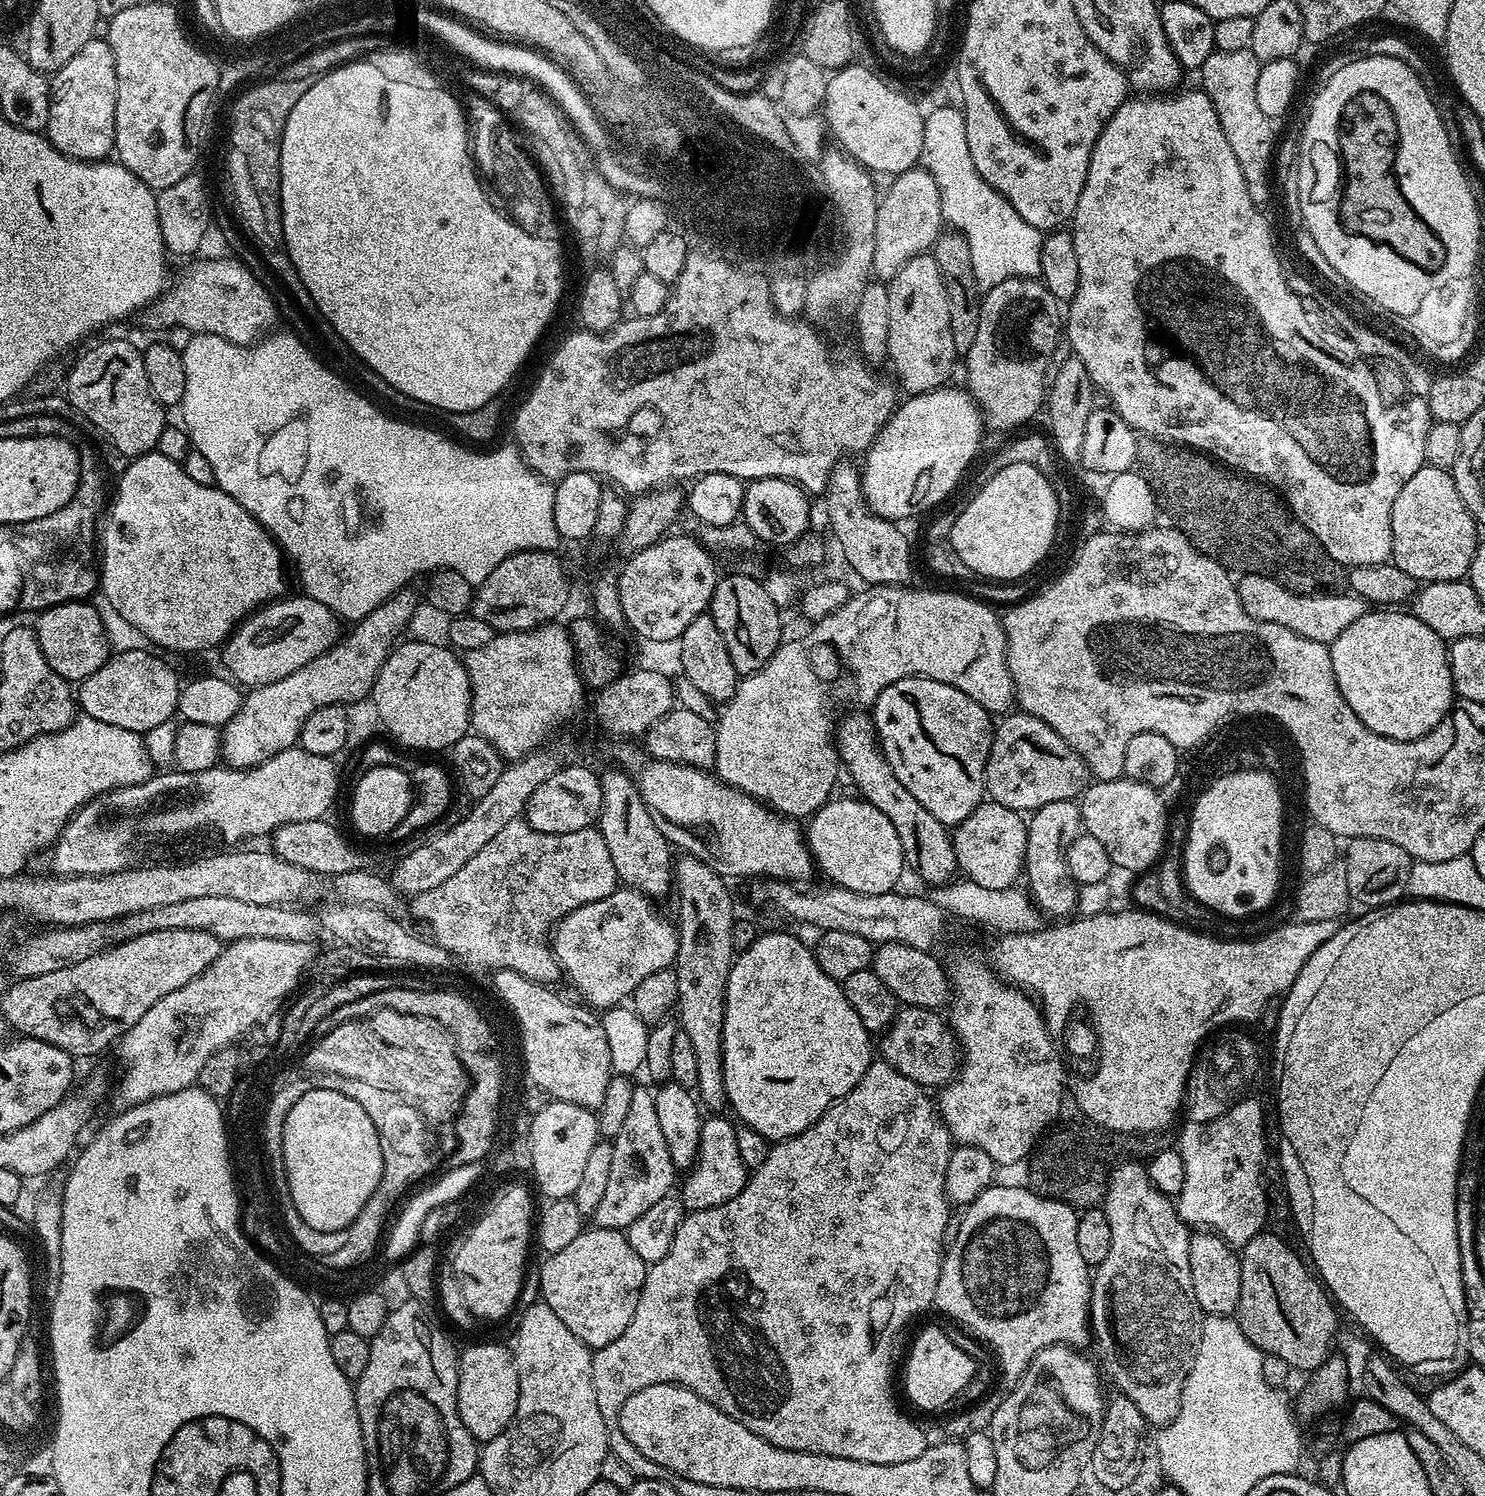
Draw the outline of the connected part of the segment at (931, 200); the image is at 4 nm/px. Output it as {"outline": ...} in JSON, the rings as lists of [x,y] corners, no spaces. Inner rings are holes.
{"outline":[[[922,166],[900,173],[891,181],[888,193],[879,197],[876,206],[876,229],[874,230],[875,279],[887,282],[910,262],[910,258],[923,256],[931,249],[945,227],[942,202],[934,178]]]}

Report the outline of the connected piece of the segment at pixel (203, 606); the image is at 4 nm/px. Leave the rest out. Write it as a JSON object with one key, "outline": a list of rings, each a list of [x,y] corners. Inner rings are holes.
{"outline":[[[158,451],[147,452],[145,456],[135,457],[131,461],[132,464],[124,473],[120,476],[120,485],[116,488],[116,501],[111,501],[110,510],[112,506],[112,513],[108,516],[108,521],[103,521],[102,532],[104,528],[104,573],[98,576],[98,584],[102,589],[103,594],[110,598],[110,603],[117,608],[118,613],[122,614],[123,618],[126,618],[127,622],[132,623],[138,629],[142,630],[143,634],[151,640],[151,643],[155,645],[157,649],[169,648],[172,652],[204,652],[207,648],[219,649],[221,645],[227,641],[228,637],[236,631],[238,625],[247,620],[253,612],[257,611],[261,606],[273,603],[285,595],[284,592],[284,564],[286,565],[285,557],[282,555],[282,549],[275,540],[272,539],[272,535],[268,533],[265,528],[257,522],[256,519],[246,509],[243,508],[238,502],[234,502],[234,498],[230,498],[221,488],[215,486],[202,486],[198,482],[194,482],[194,478],[190,478],[186,473],[184,473],[183,467],[177,461],[171,460],[170,458],[162,458],[162,454]]]}

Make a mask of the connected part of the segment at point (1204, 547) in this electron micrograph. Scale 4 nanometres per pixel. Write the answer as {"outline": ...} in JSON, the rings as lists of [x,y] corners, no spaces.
{"outline":[[[1137,435],[1136,464],[1152,487],[1159,507],[1168,511],[1172,519],[1169,521],[1184,533],[1184,537],[1198,551],[1214,558],[1229,573],[1262,574],[1286,586],[1286,590],[1294,594],[1307,596],[1336,594],[1347,585],[1348,568],[1326,554],[1322,542],[1318,542],[1318,538],[1314,538],[1314,534],[1298,522],[1275,488],[1243,475],[1194,448],[1161,440],[1158,436]]]}

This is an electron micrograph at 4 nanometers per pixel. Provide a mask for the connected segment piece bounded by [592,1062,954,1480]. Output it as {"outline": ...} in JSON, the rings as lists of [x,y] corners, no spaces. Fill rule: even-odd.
{"outline":[[[874,1062],[866,1070],[866,1074],[862,1074],[858,1086],[854,1086],[850,1094],[831,1104],[822,1118],[818,1118],[818,1122],[814,1122],[802,1134],[773,1143],[768,1149],[766,1162],[762,1162],[762,1166],[758,1166],[749,1175],[748,1185],[737,1196],[730,1198],[730,1202],[685,1215],[674,1234],[674,1242],[670,1242],[670,1254],[666,1254],[666,1258],[645,1271],[644,1285],[640,1291],[638,1306],[634,1310],[634,1318],[630,1318],[630,1326],[626,1326],[624,1333],[610,1342],[610,1346],[602,1346],[592,1352],[594,1398],[598,1398],[598,1411],[602,1414],[602,1422],[606,1422],[609,1453],[626,1462],[626,1466],[630,1466],[630,1470],[639,1479],[668,1480],[670,1476],[665,1468],[650,1462],[650,1458],[646,1458],[646,1454],[642,1454],[638,1446],[634,1446],[620,1429],[620,1408],[626,1398],[651,1384],[680,1384],[694,1390],[694,1394],[706,1398],[706,1402],[718,1406],[718,1410],[742,1422],[746,1430],[754,1430],[754,1434],[766,1438],[779,1448],[821,1452],[875,1464],[897,1464],[910,1462],[910,1458],[918,1458],[918,1454],[930,1447],[930,1440],[924,1437],[923,1430],[906,1413],[900,1412],[897,1393],[888,1396],[889,1376],[876,1376],[876,1380],[884,1380],[884,1384],[816,1384],[816,1368],[804,1368],[804,1372],[808,1372],[804,1380],[812,1380],[812,1384],[788,1384],[788,1364],[784,1364],[784,1360],[800,1364],[800,1356],[808,1356],[804,1364],[816,1364],[816,1356],[844,1356],[844,1360],[836,1360],[836,1364],[844,1364],[844,1376],[840,1376],[840,1380],[856,1380],[848,1364],[860,1364],[860,1372],[864,1372],[864,1368],[880,1368],[880,1372],[888,1372],[888,1340],[892,1340],[892,1332],[903,1333],[906,1328],[904,1320],[912,1320],[919,1312],[933,1307],[940,1277],[942,1249],[946,1244],[944,1231],[948,1228],[950,1210],[950,1203],[944,1192],[944,1175],[954,1149],[954,1141],[948,1133],[948,1127],[937,1114],[937,1107],[933,1101],[932,1104],[928,1101],[927,1095],[929,1093],[921,1085],[906,1078],[906,1074],[898,1074],[894,1066]]]}

